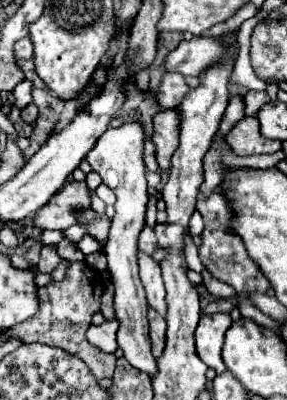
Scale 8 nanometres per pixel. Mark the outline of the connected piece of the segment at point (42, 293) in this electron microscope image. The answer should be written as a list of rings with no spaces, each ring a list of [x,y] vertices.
[[[75,261],[69,263],[69,271],[63,281],[59,283],[49,283],[39,289],[39,311],[33,315],[29,321],[17,325],[17,337],[23,343],[45,343],[51,347],[59,347],[81,361],[89,367],[95,379],[107,379],[115,371],[117,357],[99,351],[95,345],[91,345],[85,339],[85,331],[91,327],[91,317],[99,311],[99,295],[95,293],[97,283],[93,277],[99,277],[85,261]]]

